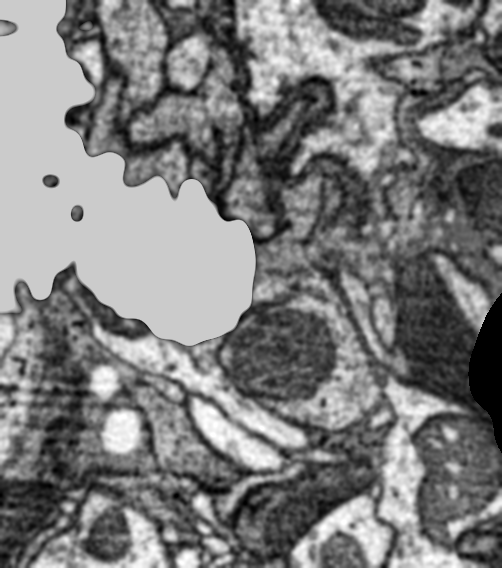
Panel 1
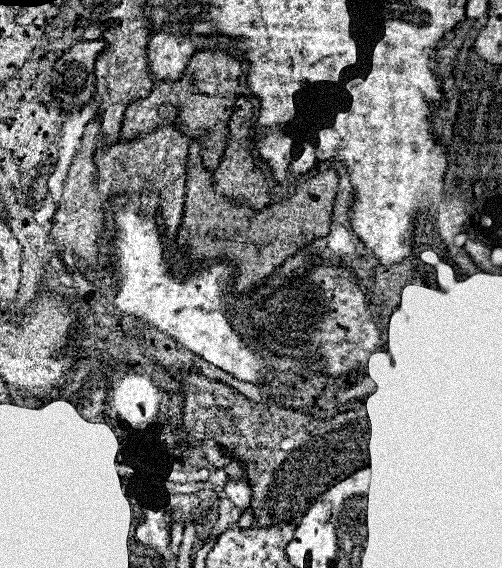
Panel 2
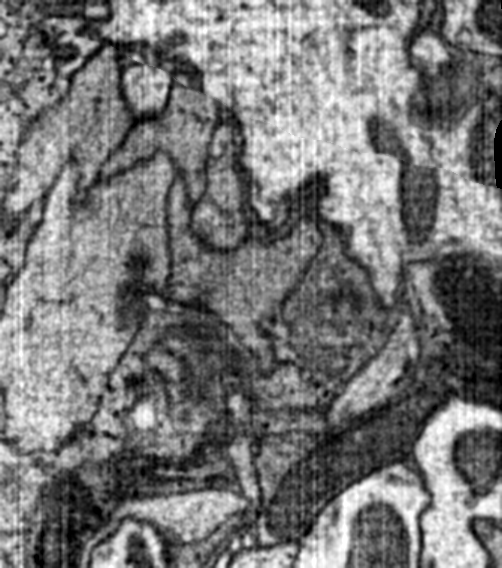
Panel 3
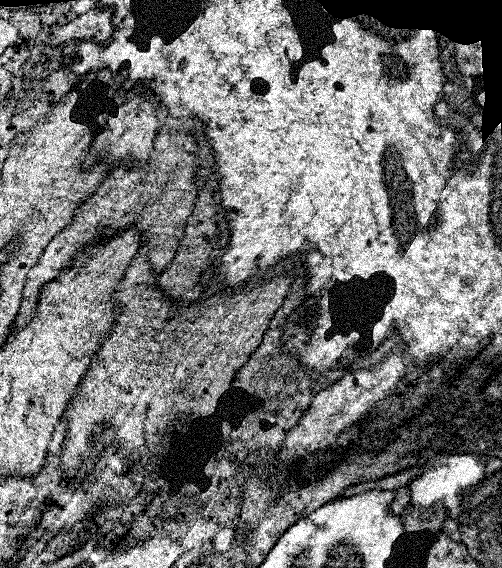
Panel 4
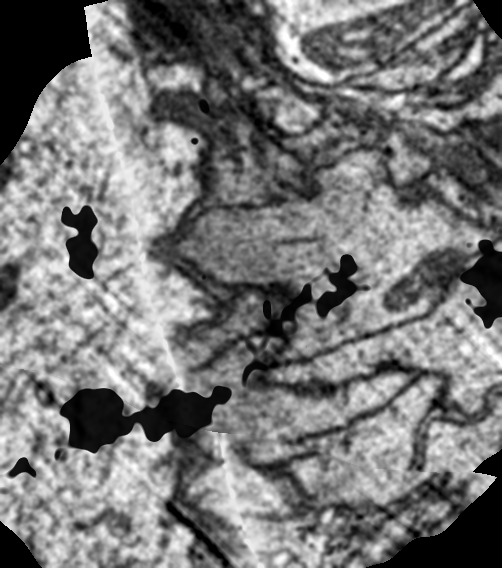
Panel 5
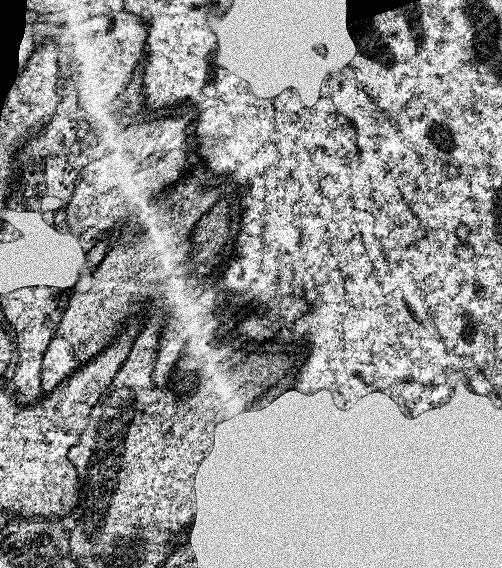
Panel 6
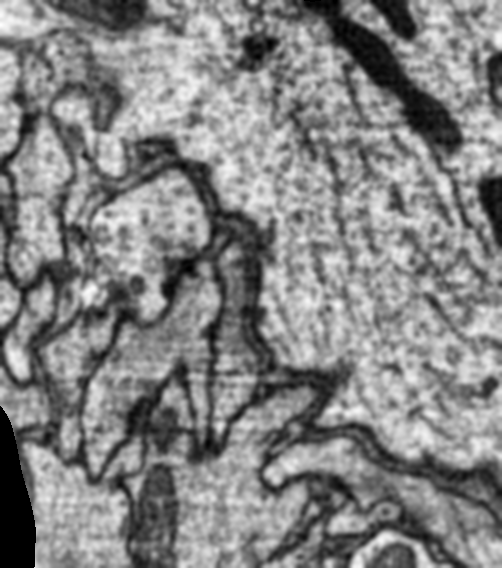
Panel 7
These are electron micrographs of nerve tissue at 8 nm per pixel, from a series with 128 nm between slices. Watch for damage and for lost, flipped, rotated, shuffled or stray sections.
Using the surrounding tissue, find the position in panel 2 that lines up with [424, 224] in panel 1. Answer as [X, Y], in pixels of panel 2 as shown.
[447, 229]

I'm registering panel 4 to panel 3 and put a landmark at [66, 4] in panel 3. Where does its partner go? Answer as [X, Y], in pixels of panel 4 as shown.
[92, 28]

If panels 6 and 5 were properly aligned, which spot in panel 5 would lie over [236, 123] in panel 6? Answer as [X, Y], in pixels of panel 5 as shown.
[170, 449]

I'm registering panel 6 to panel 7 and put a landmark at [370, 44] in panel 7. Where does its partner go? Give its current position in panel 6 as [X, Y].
[387, 51]

